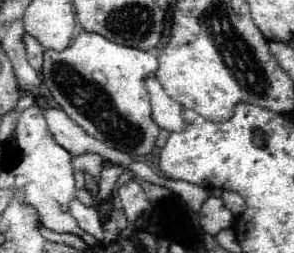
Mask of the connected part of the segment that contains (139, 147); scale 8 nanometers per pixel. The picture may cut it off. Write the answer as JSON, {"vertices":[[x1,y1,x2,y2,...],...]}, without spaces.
{"vertices":[[83,32,79,34,73,44,61,52,47,50,45,62,43,62,43,78,45,86,49,88,53,100,65,110,65,114,77,122,89,136,105,142,111,148,117,148,121,152,127,152,131,156,145,156,153,150,159,128,151,118,151,104,149,94,145,88,145,78,153,72,157,72,159,62,151,52,129,48,115,44,107,38,103,38,97,32]]}

